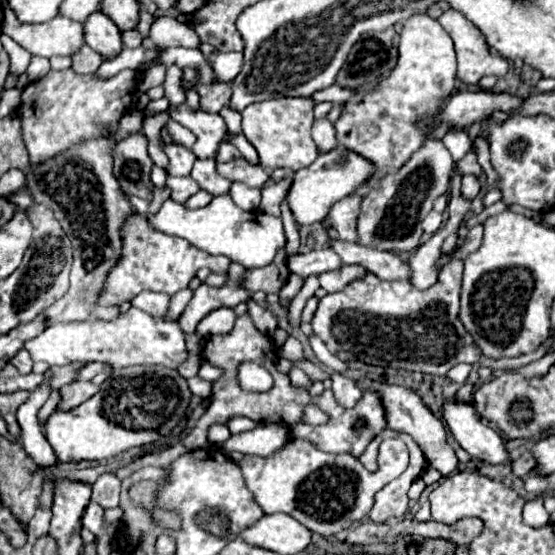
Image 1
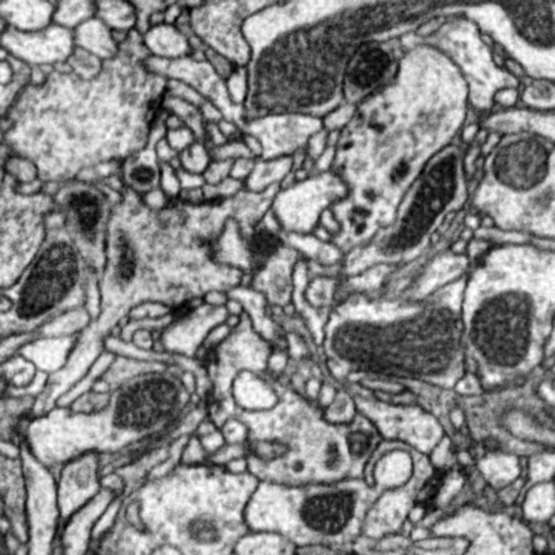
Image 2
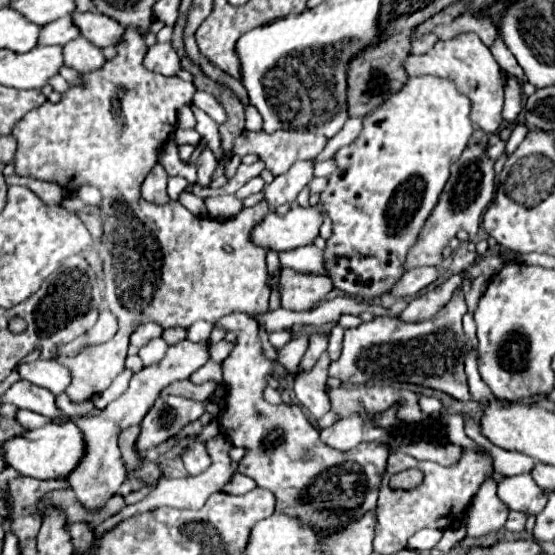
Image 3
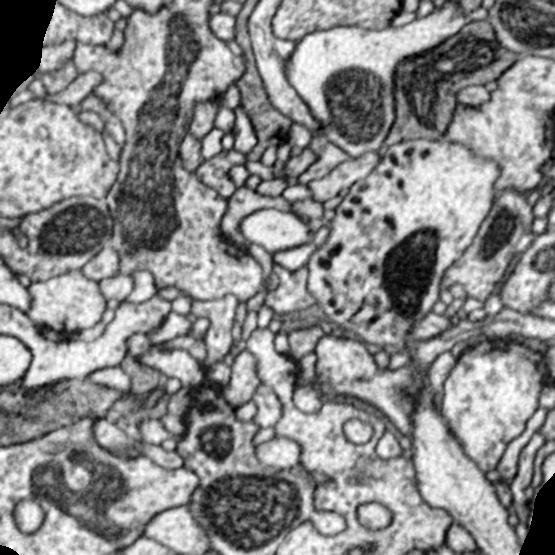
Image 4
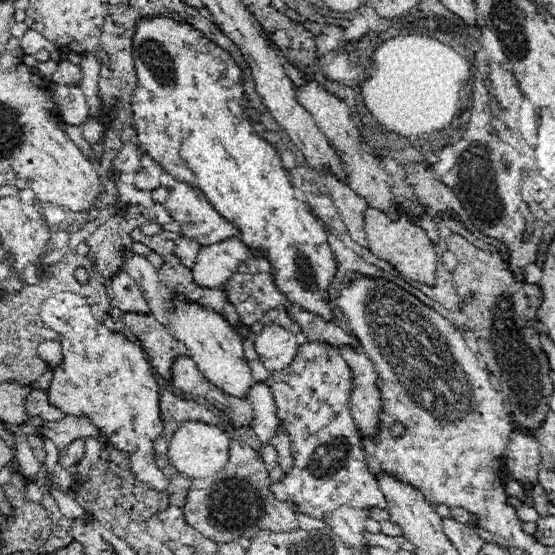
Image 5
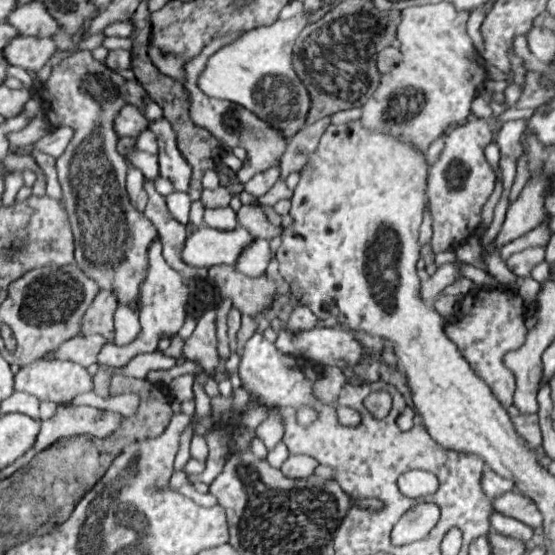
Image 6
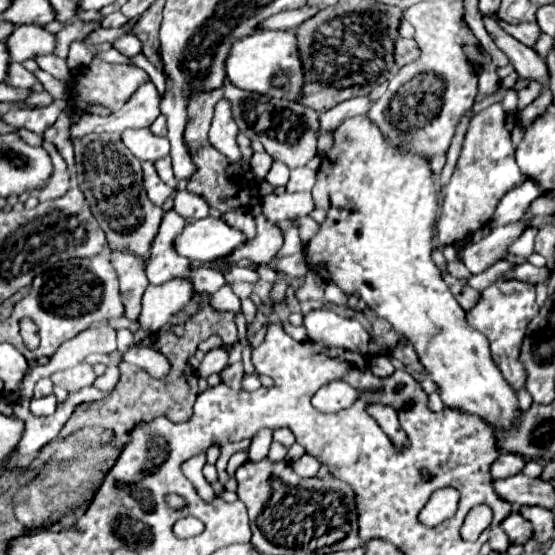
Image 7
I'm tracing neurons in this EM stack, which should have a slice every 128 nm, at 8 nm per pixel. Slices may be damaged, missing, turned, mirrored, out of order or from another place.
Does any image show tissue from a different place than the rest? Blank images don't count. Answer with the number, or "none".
5

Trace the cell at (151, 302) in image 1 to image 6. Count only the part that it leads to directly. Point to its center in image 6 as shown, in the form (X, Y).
(83, 350)

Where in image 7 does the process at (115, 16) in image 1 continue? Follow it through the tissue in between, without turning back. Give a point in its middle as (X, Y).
(32, 8)

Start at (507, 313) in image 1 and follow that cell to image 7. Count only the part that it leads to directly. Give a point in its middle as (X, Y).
(504, 310)

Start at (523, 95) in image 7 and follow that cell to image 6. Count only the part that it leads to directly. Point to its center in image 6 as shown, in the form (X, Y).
(533, 97)

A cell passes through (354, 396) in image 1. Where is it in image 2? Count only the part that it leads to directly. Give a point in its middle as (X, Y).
(343, 410)

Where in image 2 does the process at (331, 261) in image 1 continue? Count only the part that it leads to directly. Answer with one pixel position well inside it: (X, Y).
(442, 188)

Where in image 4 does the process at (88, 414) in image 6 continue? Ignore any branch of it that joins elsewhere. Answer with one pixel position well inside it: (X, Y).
(113, 377)

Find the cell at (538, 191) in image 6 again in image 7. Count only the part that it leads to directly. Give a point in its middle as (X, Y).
(478, 257)

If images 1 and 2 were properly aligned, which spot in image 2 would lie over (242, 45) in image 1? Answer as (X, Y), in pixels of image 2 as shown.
(254, 57)

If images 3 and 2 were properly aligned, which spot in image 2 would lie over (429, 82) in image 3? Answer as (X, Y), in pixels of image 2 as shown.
(418, 64)

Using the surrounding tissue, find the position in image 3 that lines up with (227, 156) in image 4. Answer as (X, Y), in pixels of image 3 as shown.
(192, 177)

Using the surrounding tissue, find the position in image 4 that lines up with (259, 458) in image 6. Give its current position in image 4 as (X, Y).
(230, 440)

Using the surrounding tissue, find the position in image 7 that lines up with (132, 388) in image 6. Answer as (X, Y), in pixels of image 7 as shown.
(155, 379)

